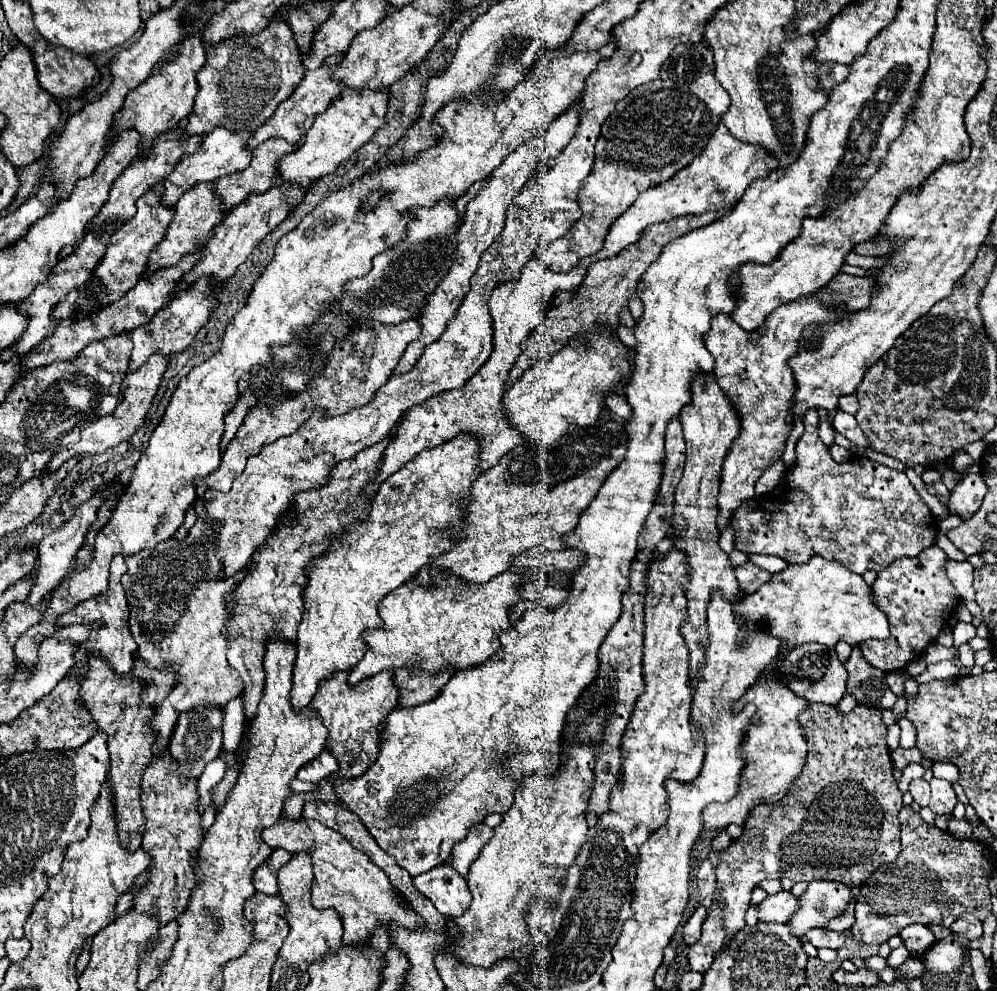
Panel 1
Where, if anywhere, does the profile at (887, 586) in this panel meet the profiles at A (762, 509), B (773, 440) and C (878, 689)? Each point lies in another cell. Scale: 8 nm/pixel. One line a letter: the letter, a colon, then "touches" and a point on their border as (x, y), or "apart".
A: touches (905, 556)
B: apart
C: touches (870, 662)

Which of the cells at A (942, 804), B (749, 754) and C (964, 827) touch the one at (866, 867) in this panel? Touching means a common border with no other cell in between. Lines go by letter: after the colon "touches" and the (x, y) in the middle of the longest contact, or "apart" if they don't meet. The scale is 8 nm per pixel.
A: apart
B: touches (796, 776)
C: apart

